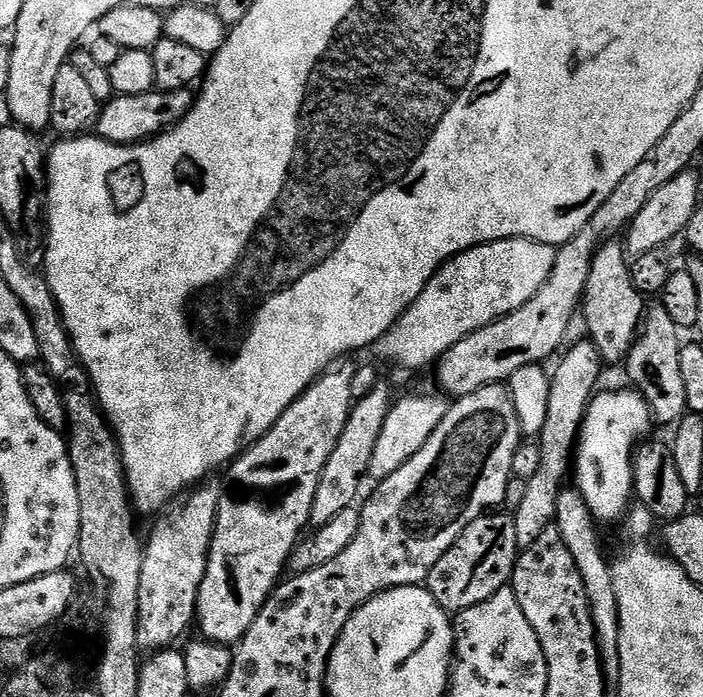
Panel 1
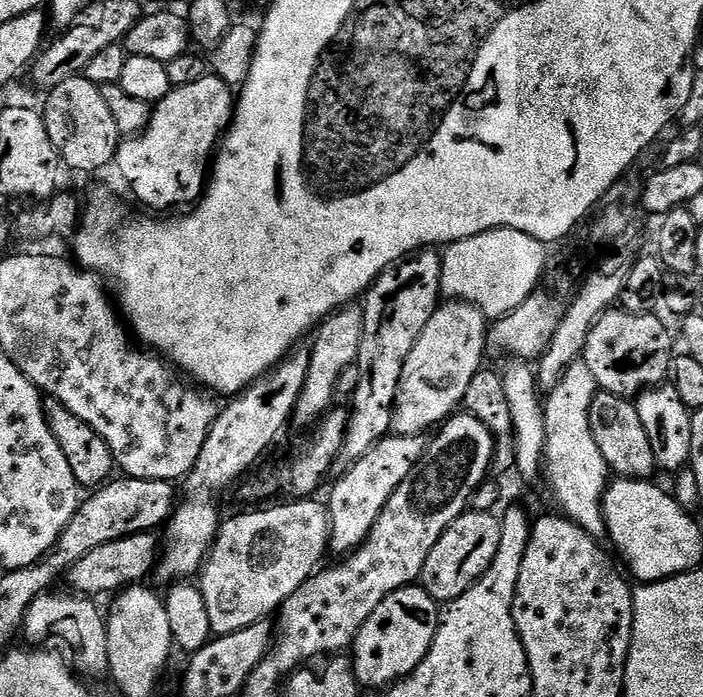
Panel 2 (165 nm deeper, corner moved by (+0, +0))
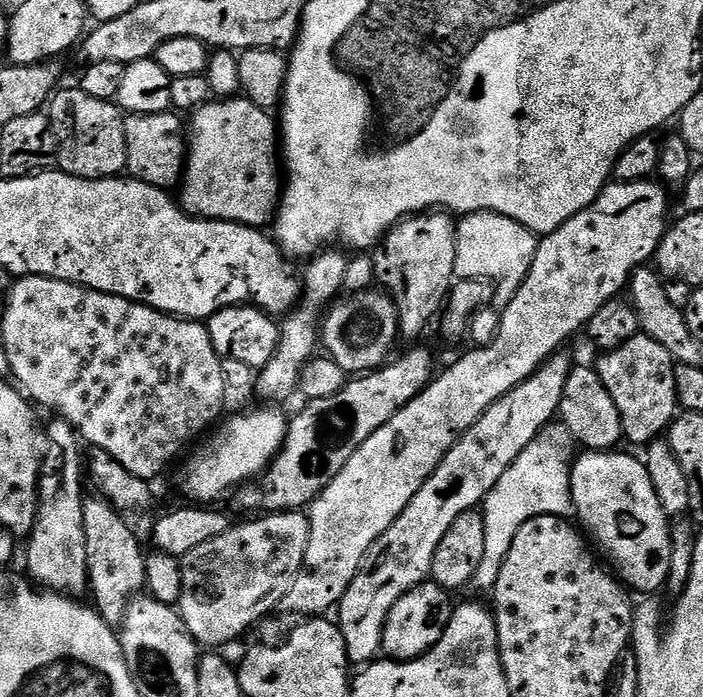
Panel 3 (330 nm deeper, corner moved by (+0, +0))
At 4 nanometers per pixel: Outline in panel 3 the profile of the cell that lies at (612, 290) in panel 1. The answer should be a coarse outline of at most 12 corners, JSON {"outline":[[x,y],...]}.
{"outline":[[638,335],[594,364],[647,446],[678,415],[672,355]]}

